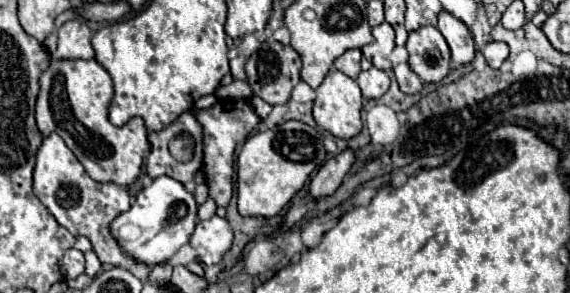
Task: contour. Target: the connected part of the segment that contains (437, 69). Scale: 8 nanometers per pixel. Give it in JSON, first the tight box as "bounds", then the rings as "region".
{"bounds":[405,25,451,83],"region":[[[423,25],[409,33],[405,43],[409,53],[409,67],[425,83],[441,81],[451,67],[449,45],[433,25]]]}

